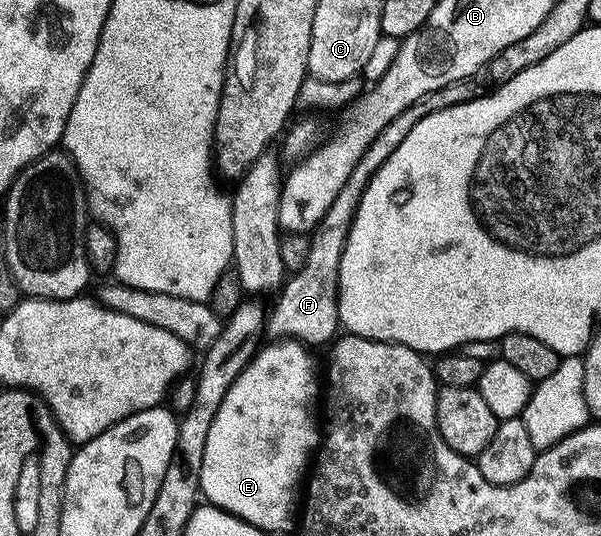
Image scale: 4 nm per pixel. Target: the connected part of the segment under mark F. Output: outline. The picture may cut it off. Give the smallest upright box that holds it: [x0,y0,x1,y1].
[265,101,440,347]

